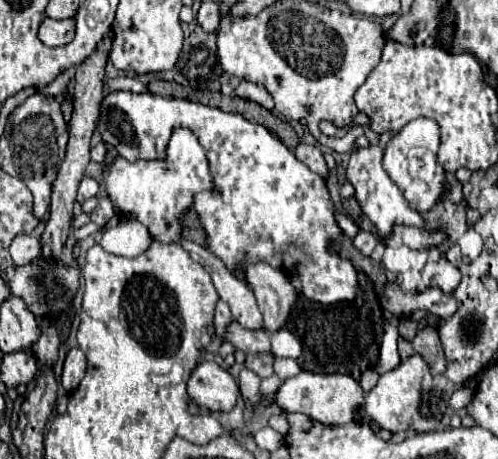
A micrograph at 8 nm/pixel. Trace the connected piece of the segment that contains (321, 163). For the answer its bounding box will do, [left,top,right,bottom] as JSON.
[295,143,329,177]

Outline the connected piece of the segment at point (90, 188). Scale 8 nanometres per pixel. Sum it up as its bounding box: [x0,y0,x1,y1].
[77,177,99,203]

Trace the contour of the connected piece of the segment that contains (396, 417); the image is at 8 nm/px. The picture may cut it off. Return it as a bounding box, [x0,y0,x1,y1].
[365,355,447,433]

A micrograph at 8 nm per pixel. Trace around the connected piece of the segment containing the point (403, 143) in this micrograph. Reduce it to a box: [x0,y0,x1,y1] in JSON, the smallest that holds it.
[383,117,445,213]

